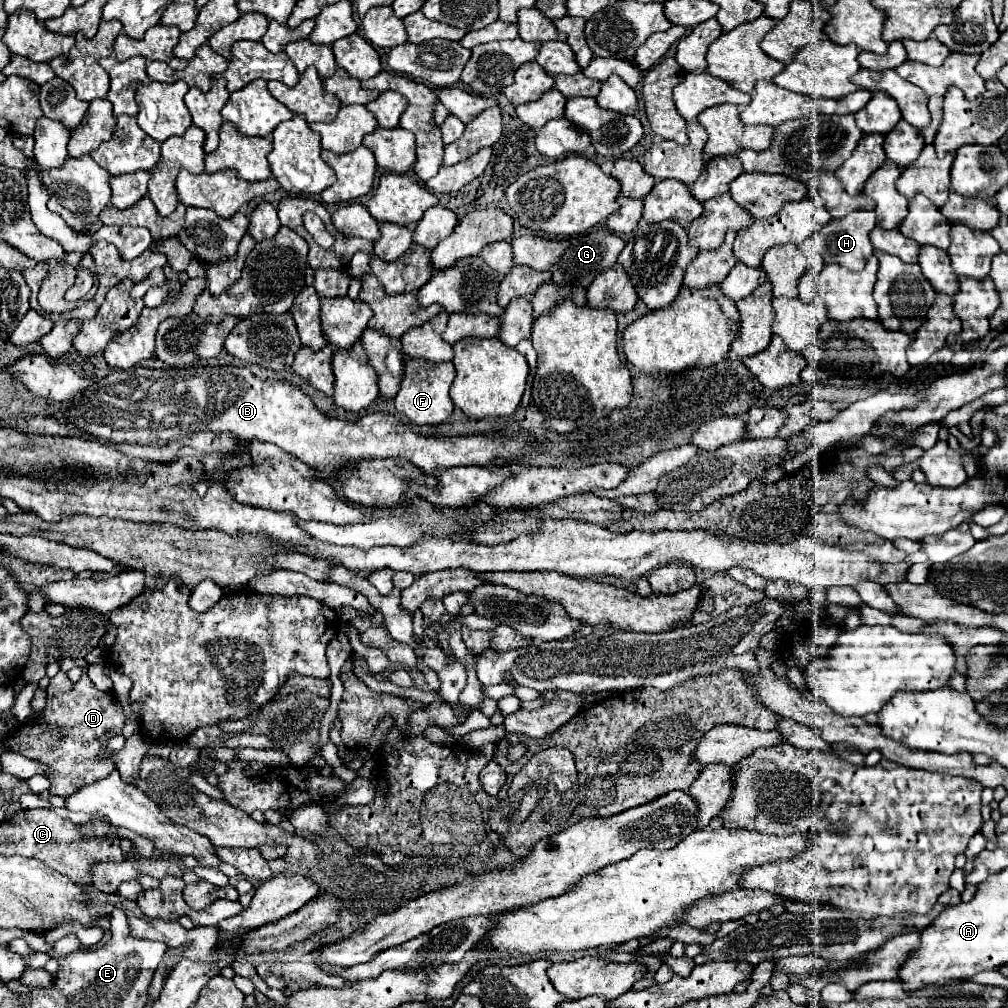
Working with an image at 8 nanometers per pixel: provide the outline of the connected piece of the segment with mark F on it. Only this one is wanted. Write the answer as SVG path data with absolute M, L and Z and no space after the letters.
M411 358L405 362L405 378L401 382L401 390L395 396L395 408L399 414L407 416L413 424L441 424L453 412L453 402L449 396L451 382L455 378L455 368L451 362L427 362L421 358Z

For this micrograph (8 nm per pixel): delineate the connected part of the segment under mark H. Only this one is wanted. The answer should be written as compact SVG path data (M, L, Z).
M855 210L845 218L831 220L815 238L825 264L839 264L849 270L863 270L867 258L873 254L869 232L877 218L873 210Z

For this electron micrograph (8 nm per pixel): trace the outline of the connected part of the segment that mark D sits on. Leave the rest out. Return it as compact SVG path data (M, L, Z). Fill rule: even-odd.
M59 672L55 678L51 678L51 684L47 688L45 714L39 718L31 718L31 722L19 726L19 730L9 736L9 745L11 751L25 754L27 758L39 760L51 768L51 776L49 776L51 794L69 796L77 788L101 780L111 770L115 770L111 754L103 760L99 760L97 754L111 736L121 734L123 726L125 726L123 706L113 694L105 694L97 690L87 674L83 674L81 680L73 684L69 682L65 672ZM45 722L51 722L53 726L61 726L63 730L67 730L65 738L59 742L55 732L51 734L49 730L45 734L43 732Z

